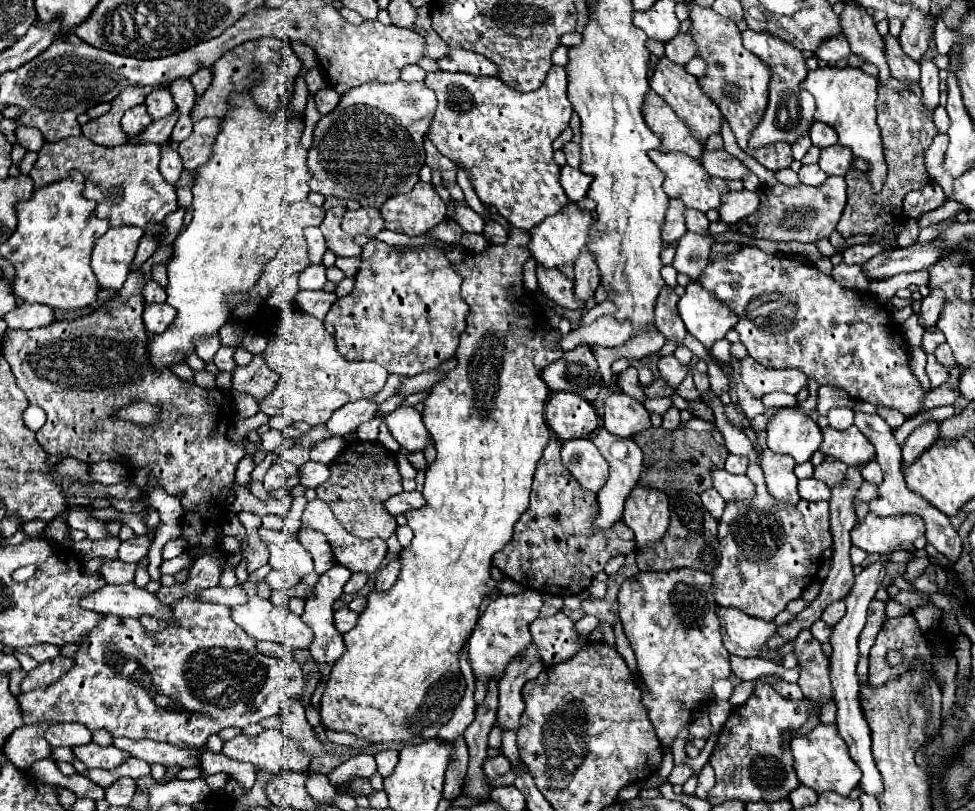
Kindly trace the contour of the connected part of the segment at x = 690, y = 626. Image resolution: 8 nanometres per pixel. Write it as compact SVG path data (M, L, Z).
M682 567L670 571L656 571L656 573L638 573L628 577L620 587L620 621L624 633L636 653L638 671L644 677L646 693L644 705L650 715L650 723L662 741L664 747L672 745L678 737L678 731L684 725L684 719L690 719L690 713L698 703L706 703L714 699L712 683L716 679L726 679L730 671L728 657L730 653L722 645L720 635L720 621L716 617L716 601L714 601L714 587L712 575L706 571Z

